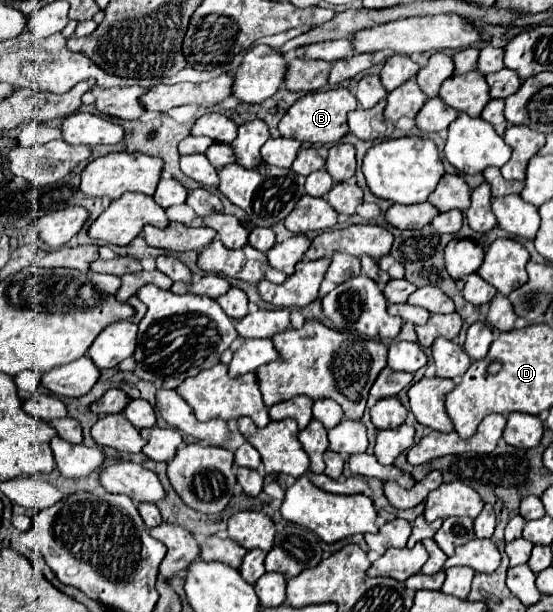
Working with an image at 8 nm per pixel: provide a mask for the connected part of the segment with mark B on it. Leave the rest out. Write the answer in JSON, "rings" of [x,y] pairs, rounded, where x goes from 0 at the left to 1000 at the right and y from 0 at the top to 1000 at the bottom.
{"rings":[[[599,144],[591,150],[559,150],[544,157],[523,183],[508,193],[505,199],[505,216],[512,225],[533,225],[541,232],[559,232],[559,235],[606,235],[613,232],[627,216],[627,186],[635,180],[646,180],[649,170],[642,157],[627,144]]]}

